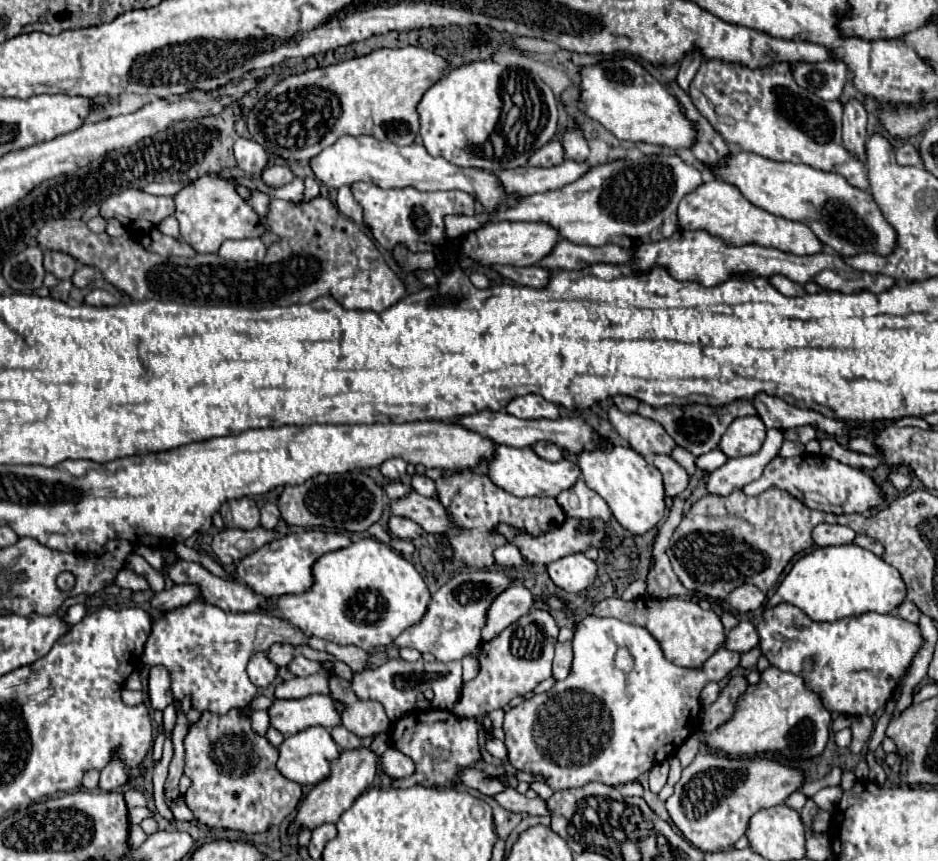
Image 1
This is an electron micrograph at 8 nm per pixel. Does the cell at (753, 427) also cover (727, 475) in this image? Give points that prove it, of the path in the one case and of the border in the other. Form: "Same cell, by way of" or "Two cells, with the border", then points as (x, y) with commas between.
Two cells, with the border (728, 458), (754, 455), (755, 453), (757, 453), (757, 451), (761, 449), (763, 443), (765, 442), (766, 428)

